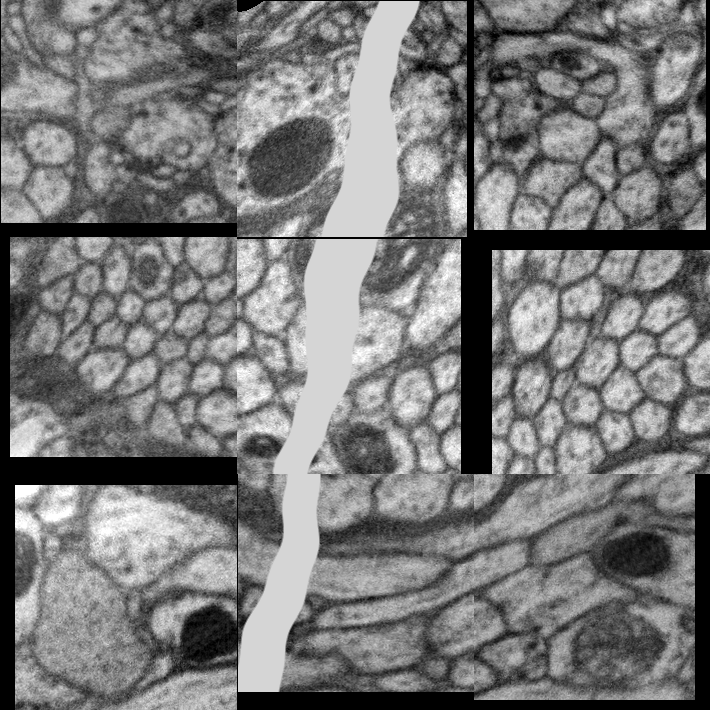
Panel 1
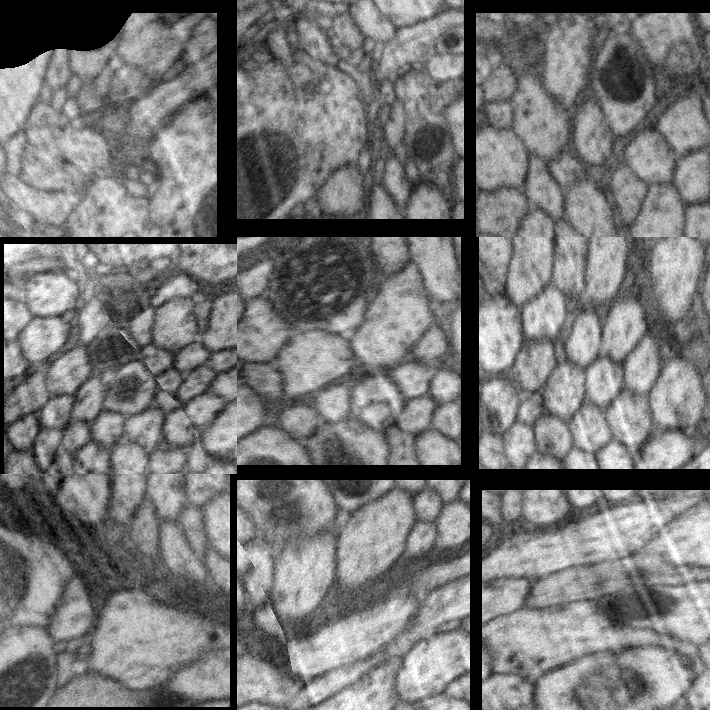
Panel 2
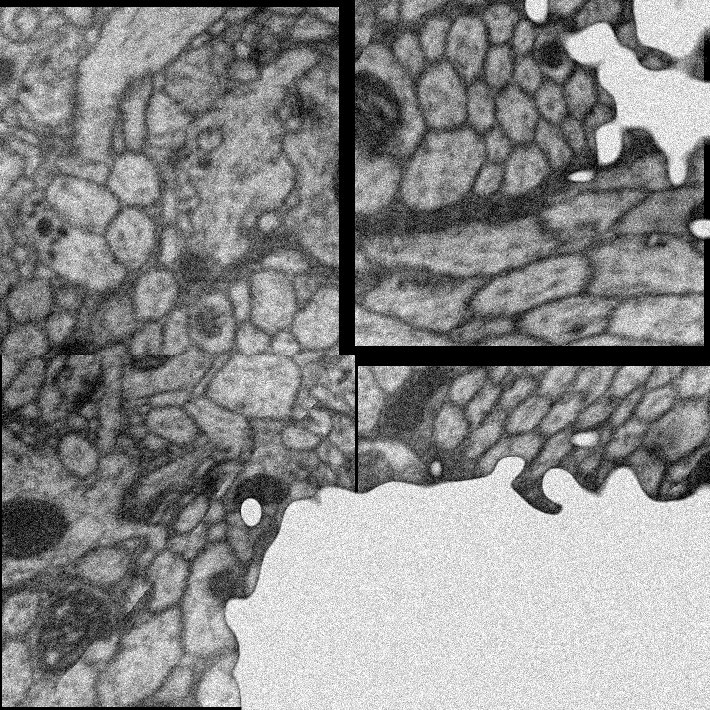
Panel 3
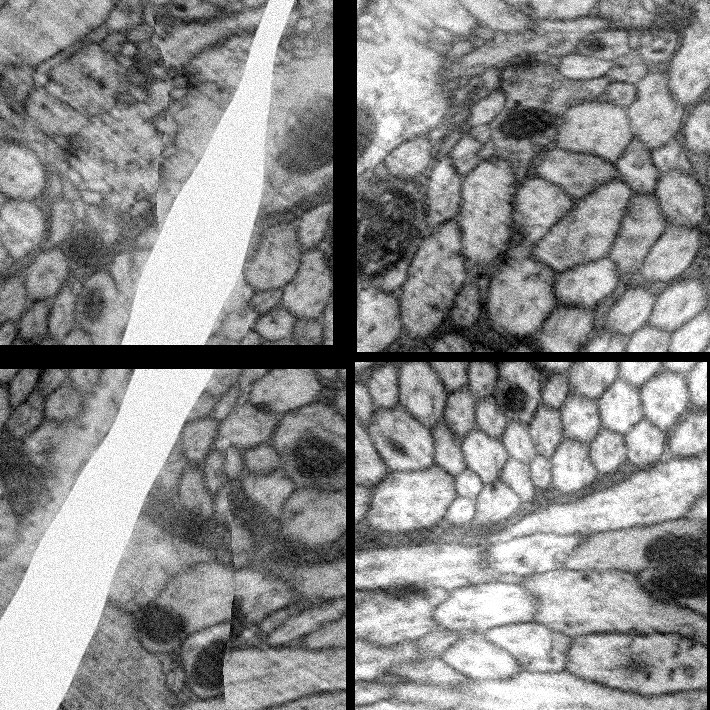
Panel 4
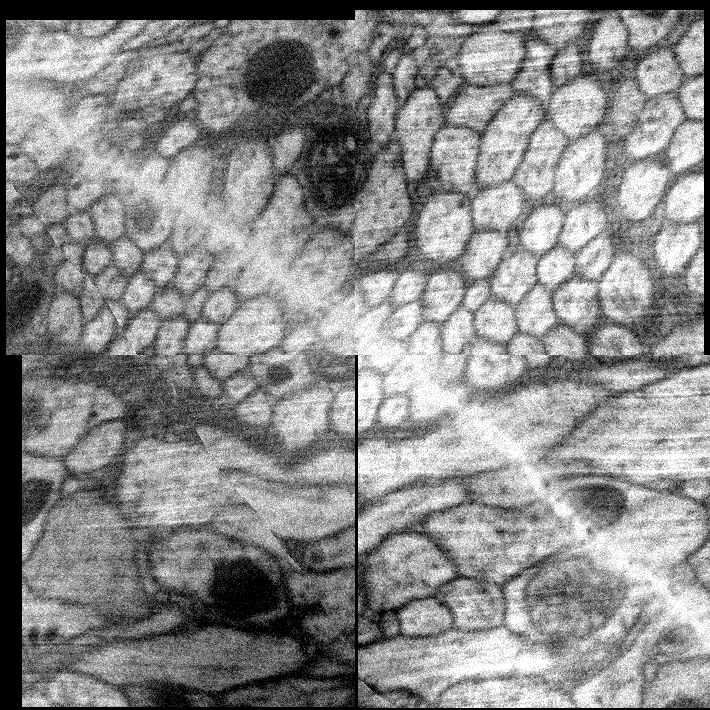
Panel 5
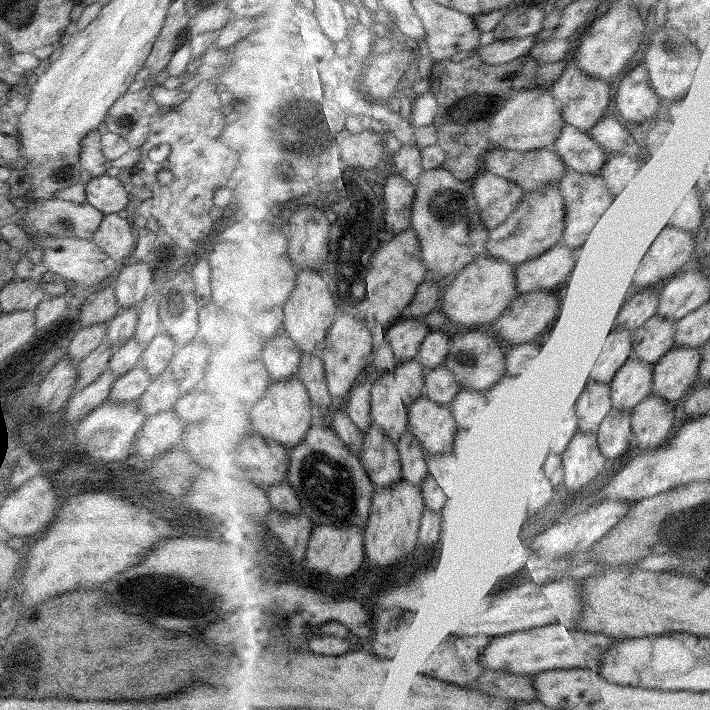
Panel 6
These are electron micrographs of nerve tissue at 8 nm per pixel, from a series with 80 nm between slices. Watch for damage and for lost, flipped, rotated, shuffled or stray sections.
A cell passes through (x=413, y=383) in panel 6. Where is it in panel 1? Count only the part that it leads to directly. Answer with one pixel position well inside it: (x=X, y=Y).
(x=445, y=408)

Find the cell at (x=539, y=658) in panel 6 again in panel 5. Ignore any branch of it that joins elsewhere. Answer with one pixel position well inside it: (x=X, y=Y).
(x=410, y=565)

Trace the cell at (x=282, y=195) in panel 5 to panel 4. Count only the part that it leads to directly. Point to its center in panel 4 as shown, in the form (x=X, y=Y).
(x=306, y=296)

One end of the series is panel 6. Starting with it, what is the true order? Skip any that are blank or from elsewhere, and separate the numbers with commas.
6, 3, 4, 2, 1, 5

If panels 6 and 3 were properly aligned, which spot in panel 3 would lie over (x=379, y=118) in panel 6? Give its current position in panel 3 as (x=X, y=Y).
(x=129, y=539)

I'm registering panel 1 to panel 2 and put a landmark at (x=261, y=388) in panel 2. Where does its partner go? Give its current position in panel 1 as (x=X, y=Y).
(x=271, y=369)

